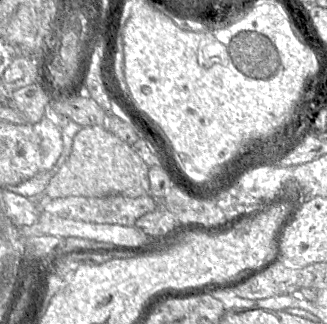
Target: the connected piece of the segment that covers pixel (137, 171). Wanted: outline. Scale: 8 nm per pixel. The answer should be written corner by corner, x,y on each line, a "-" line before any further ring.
105,126
83,127
74,138
70,156
52,177
41,196
64,198
123,195
136,198
150,195
149,169
131,145
111,133

